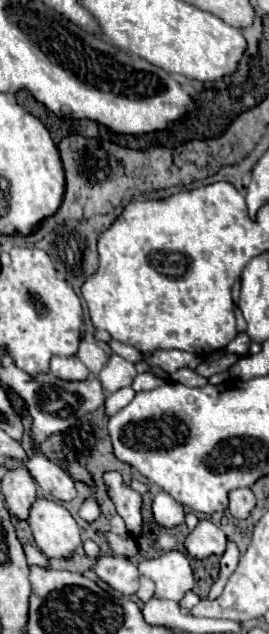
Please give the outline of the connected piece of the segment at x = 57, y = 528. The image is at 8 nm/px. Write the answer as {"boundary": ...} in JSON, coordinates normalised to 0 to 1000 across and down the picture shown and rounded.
{"boundary":[[[141,785],[104,820],[134,861],[178,880],[260,883],[297,861],[297,836],[260,808],[201,789]]]}

